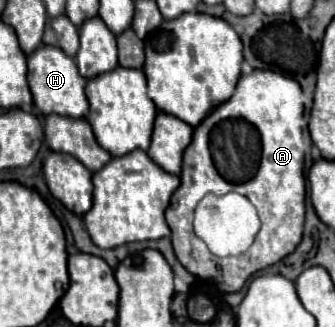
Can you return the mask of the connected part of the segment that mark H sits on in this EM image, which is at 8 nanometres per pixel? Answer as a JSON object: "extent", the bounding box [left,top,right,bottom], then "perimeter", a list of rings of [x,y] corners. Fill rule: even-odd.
{"extent":[27,45,89,117],"perimeter":[[[41,45],[33,53],[27,55],[27,81],[31,87],[31,95],[35,107],[43,113],[57,113],[67,117],[85,117],[89,111],[89,101],[85,97],[85,79],[77,71],[77,63],[73,57],[65,55],[61,47]]]}

